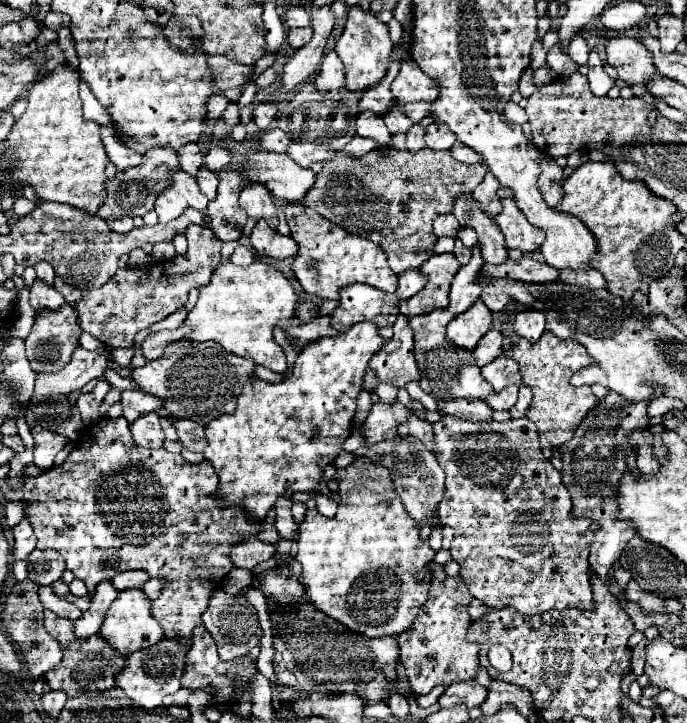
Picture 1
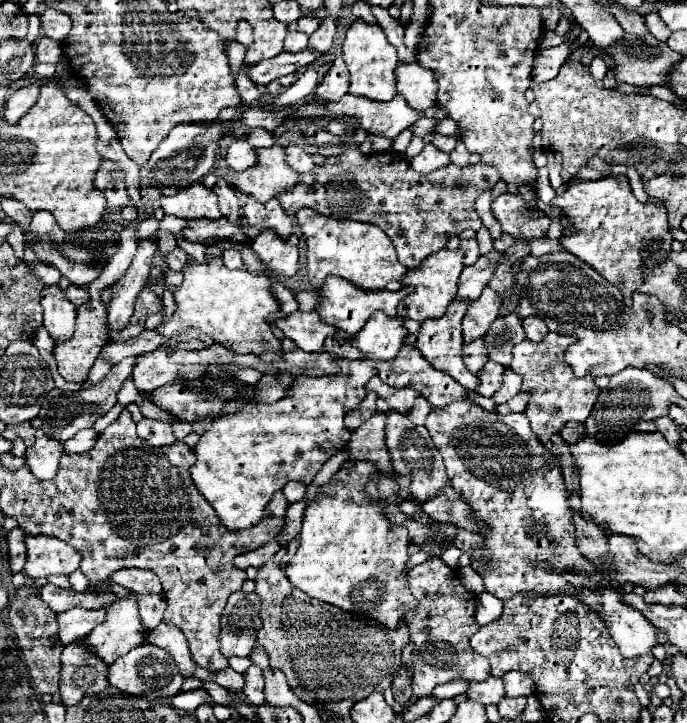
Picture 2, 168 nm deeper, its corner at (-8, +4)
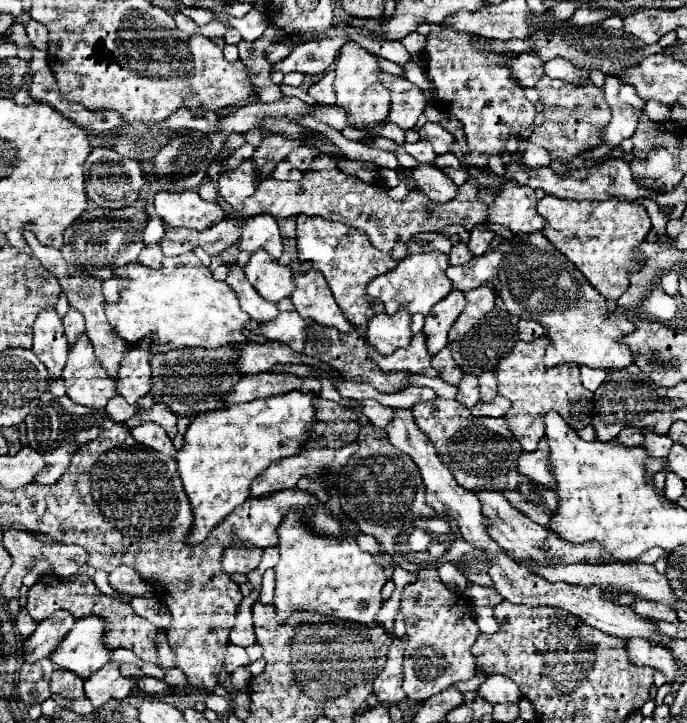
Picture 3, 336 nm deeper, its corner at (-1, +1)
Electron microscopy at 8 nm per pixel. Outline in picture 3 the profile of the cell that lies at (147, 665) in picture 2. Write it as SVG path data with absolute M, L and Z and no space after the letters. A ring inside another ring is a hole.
M119 662L105 664L99 672L85 680L85 694L93 706L103 706L107 700L123 700L139 692L137 678L121 676Z

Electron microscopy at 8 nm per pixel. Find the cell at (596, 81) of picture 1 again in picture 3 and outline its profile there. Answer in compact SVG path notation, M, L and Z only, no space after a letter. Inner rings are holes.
M605 76L603 92L611 108L611 122L603 132L603 144L617 146L635 132L639 114L643 110L643 100L637 96L635 88L623 84L617 80L617 76Z

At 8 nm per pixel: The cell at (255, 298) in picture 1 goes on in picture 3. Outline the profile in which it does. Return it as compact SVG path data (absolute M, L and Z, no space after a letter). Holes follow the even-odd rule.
M181 254L181 256L173 256L173 258L163 258L163 266L159 270L141 266L141 264L127 264L121 268L113 270L115 276L121 278L129 278L129 286L125 290L121 290L121 300L115 306L105 306L107 312L107 320L109 324L119 332L119 336L127 342L127 344L135 344L143 338L149 338L149 334L155 334L157 338L153 340L151 351L158 353L159 348L169 344L169 348L219 348L223 344L247 344L247 336L245 332L245 324L251 320L249 314L245 314L239 306L239 296L235 294L235 290L223 282L223 280L215 280L211 270L207 266L201 264L201 260L193 254Z

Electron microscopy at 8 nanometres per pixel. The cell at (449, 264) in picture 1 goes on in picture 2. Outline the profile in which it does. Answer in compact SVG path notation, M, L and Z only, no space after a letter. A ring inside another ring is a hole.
M442 249L442 251L436 251L436 253L430 253L422 265L418 265L416 269L410 269L406 273L406 277L402 277L402 285L404 287L412 287L414 291L408 293L400 305L398 305L398 315L404 317L404 319L414 319L414 321L424 321L424 319L436 319L436 317L442 317L448 309L448 305L452 303L454 295L456 295L456 283L458 283L458 277L464 269L464 253L460 249Z

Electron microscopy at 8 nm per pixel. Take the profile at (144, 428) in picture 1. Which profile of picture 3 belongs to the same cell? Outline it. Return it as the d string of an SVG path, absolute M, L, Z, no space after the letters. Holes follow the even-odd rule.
M143 422L143 424L135 426L135 428L131 428L131 434L139 444L149 446L149 448L153 448L157 452L163 452L167 456L175 456L175 448L171 444L171 438L165 434L165 430L159 424Z

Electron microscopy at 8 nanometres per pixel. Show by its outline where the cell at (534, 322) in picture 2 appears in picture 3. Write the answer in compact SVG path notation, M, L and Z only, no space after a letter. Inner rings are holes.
M519 320L517 330L519 330L519 338L525 342L533 342L535 338L541 338L545 334L543 326L537 322L531 322L531 320Z

